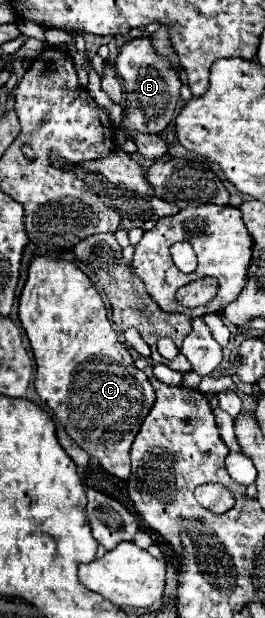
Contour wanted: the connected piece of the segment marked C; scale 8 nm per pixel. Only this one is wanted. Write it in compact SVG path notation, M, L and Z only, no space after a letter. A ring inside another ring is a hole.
M35 254L29 262L27 282L19 298L19 320L23 330L27 332L35 354L35 390L41 396L41 400L47 402L47 406L55 414L55 420L63 424L67 434L89 456L97 458L101 466L113 476L127 480L131 476L129 448L141 428L141 422L145 420L155 402L155 390L149 384L149 378L135 368L133 356L129 354L127 346L119 342L117 332L111 328L107 308L95 284L81 268L77 268L69 260Z

